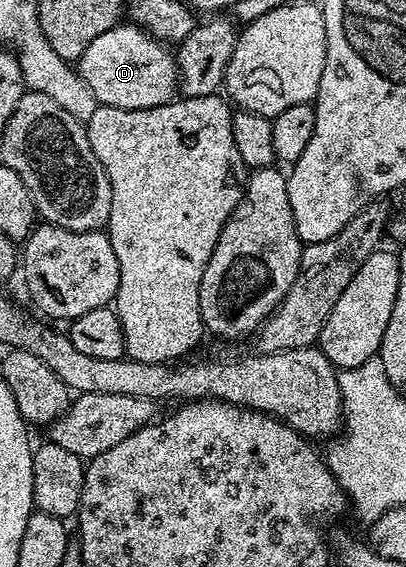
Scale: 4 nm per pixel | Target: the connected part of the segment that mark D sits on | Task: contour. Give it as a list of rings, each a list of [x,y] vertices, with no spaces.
[[[117,24],[102,36],[96,37],[82,52],[78,59],[78,73],[80,77],[86,80],[90,92],[94,92],[97,103],[101,106],[113,106],[123,110],[145,110],[161,106],[167,102],[173,101],[178,94],[178,71],[176,68],[176,55],[165,43],[158,38],[153,38],[145,30],[141,30],[135,24]]]

